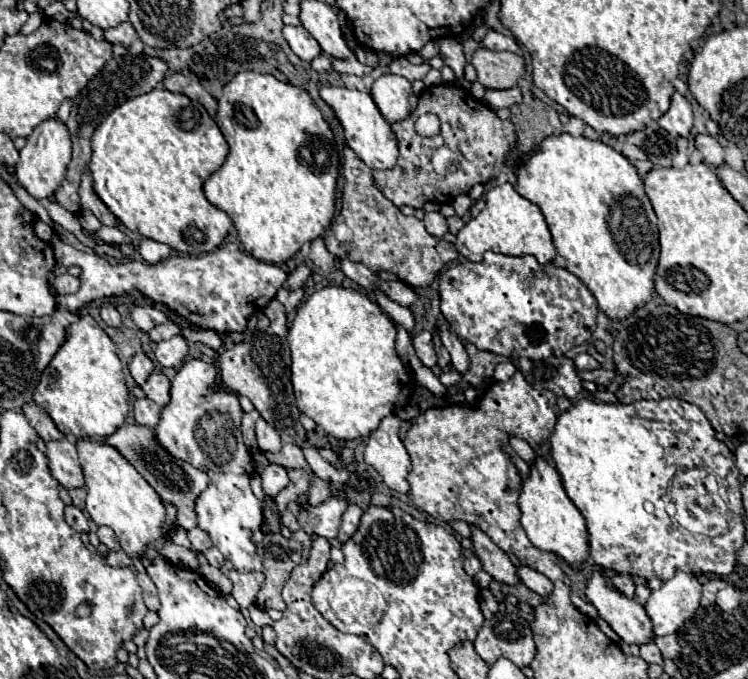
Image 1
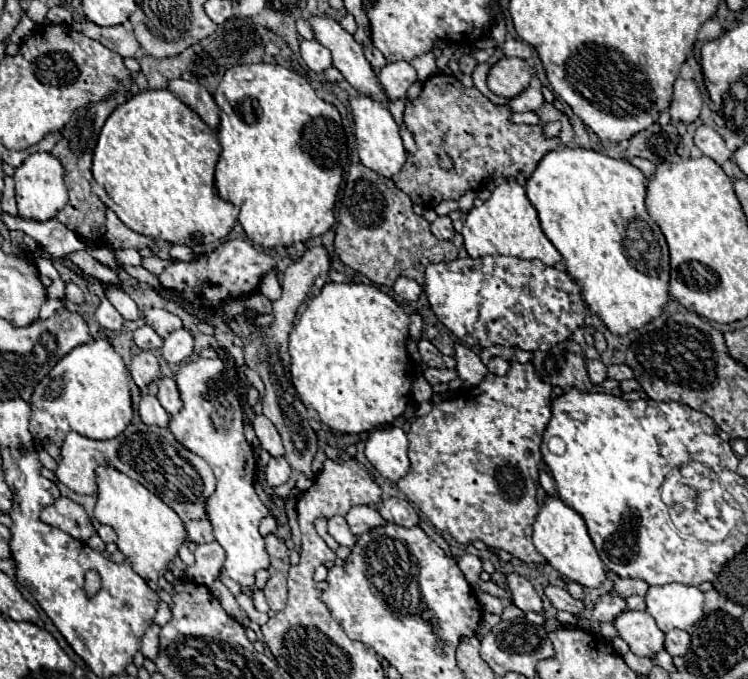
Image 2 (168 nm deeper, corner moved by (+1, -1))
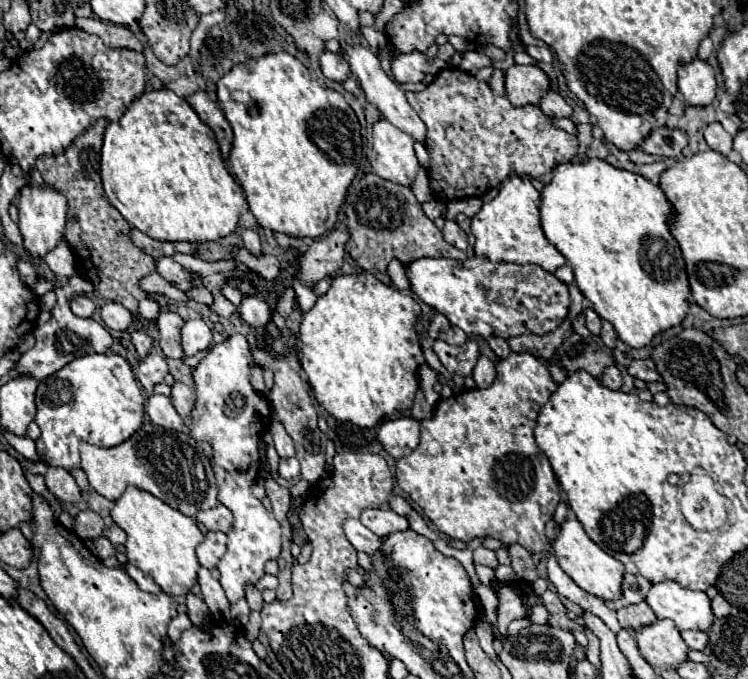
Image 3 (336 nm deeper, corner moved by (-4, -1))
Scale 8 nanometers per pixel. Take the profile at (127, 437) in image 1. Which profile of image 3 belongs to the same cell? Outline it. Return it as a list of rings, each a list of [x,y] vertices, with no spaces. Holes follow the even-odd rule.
[[[146,421],[128,441],[102,449],[90,443],[80,445],[82,469],[88,475],[96,493],[104,495],[108,501],[120,499],[128,485],[134,485],[140,491],[152,493],[172,509],[188,517],[196,517],[200,509],[212,509],[218,505],[218,487],[214,479],[212,465],[196,439],[188,437],[186,433],[168,431]],[[174,455],[176,455],[176,491],[174,491]]]

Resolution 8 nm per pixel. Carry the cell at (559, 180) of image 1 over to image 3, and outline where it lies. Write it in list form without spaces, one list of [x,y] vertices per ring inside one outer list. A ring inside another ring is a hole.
[[[590,159],[586,163],[560,163],[556,169],[554,169],[554,177],[552,181],[544,187],[542,191],[542,205],[540,205],[540,215],[542,215],[542,229],[548,237],[548,241],[566,257],[566,261],[570,261],[572,265],[572,271],[574,271],[574,277],[576,277],[576,285],[580,287],[580,291],[584,293],[584,297],[592,303],[594,311],[610,321],[618,333],[618,337],[634,347],[634,349],[642,349],[646,347],[654,335],[658,335],[660,331],[666,331],[670,327],[676,327],[680,325],[684,319],[686,319],[686,313],[688,313],[688,307],[690,307],[690,285],[688,285],[688,275],[686,275],[686,265],[684,265],[684,257],[682,257],[682,251],[676,243],[676,239],[672,237],[670,233],[670,221],[674,217],[674,211],[672,211],[672,205],[670,201],[666,199],[664,191],[650,183],[646,177],[638,175],[638,173],[630,173],[630,171],[624,171],[624,169],[616,169],[612,167],[610,163],[606,161],[600,161],[600,159]]]

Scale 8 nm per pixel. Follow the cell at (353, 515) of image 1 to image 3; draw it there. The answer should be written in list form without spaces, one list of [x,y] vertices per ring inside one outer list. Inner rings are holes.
[[[366,509],[360,515],[360,523],[380,537],[408,529],[408,519],[392,509]]]

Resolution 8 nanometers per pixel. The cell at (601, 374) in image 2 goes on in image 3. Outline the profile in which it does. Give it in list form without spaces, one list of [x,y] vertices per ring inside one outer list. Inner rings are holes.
[[[616,365],[606,367],[606,371],[602,375],[602,385],[606,385],[608,389],[620,389],[622,387],[622,373]]]

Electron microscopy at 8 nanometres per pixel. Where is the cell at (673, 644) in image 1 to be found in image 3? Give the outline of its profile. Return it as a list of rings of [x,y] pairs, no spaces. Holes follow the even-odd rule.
[[[684,631],[682,639],[690,649],[698,649],[698,651],[702,651],[708,645],[708,633],[704,631]]]

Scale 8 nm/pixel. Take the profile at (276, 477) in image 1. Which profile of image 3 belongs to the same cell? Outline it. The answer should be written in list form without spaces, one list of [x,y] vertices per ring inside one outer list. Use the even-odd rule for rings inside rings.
[[[290,457],[290,459],[282,459],[280,461],[280,469],[278,473],[284,477],[284,479],[294,479],[294,477],[300,477],[300,463],[296,457]]]

